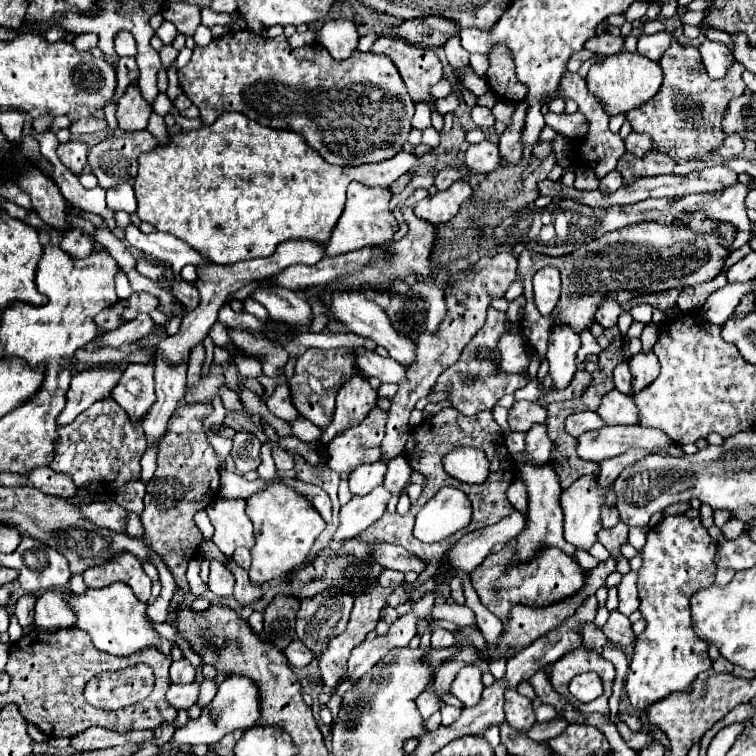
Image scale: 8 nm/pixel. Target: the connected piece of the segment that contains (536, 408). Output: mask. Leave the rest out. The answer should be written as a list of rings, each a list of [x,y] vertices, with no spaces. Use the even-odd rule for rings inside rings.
[[[516,401],[508,411],[508,423],[512,431],[528,431],[534,423],[546,423],[546,407],[530,401]]]

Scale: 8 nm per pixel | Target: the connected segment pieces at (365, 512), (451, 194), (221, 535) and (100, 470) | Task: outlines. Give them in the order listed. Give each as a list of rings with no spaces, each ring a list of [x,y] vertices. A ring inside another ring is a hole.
[[[384,485],[372,489],[364,497],[352,497],[340,509],[340,527],[334,539],[358,537],[364,529],[368,529],[372,523],[376,523],[384,515],[390,497],[392,493]]]
[[[458,179],[446,191],[438,191],[418,201],[414,213],[432,225],[448,223],[458,213],[460,205],[470,197],[472,197],[470,183],[466,179]]]
[[[216,499],[206,507],[206,513],[216,529],[212,539],[226,557],[232,557],[236,547],[250,549],[254,545],[252,521],[248,519],[244,507],[244,499]]]
[[[114,399],[96,401],[72,423],[58,427],[60,439],[56,443],[56,457],[50,463],[50,469],[70,475],[76,487],[112,495],[128,481],[140,477],[140,457],[146,449],[146,433],[142,429],[144,419],[146,415],[138,421],[130,419]]]

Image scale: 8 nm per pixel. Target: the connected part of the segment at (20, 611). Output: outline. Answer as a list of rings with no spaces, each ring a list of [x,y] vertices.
[[[22,595],[16,601],[16,619],[22,627],[32,625],[32,613],[34,613],[34,605],[36,605],[36,597],[34,595]]]

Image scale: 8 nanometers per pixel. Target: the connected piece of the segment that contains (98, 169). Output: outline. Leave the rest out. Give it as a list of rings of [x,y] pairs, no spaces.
[[[146,129],[122,135],[110,135],[88,151],[88,165],[98,177],[98,185],[110,189],[114,185],[132,181],[138,169],[138,155],[158,145]]]

